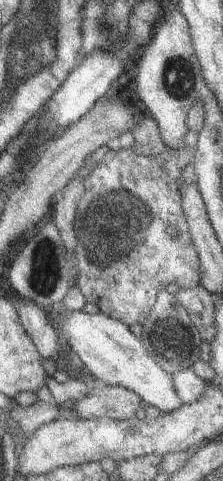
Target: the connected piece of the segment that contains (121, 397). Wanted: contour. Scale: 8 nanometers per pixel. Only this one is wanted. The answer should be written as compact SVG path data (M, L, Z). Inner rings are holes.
M100 384L92 388L91 392L81 400L78 400L72 409L72 414L77 414L81 419L106 418L120 421L135 417L140 408L141 399L132 390L119 385Z

